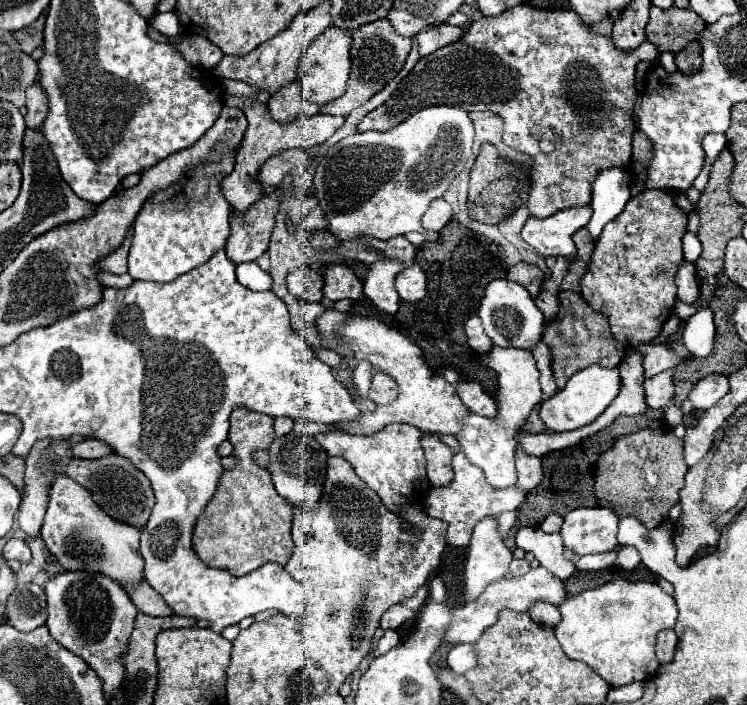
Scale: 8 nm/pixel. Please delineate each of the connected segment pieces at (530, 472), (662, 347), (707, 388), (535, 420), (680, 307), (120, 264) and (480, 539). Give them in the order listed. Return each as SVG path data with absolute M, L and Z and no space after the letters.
M522 448L516 450L516 470L518 470L518 488L530 492L542 480L542 466L540 458L524 452Z
M642 344L642 346L636 346L636 350L644 354L644 376L646 378L652 378L658 372L664 372L680 362L676 352L666 344Z
M710 374L706 378L702 378L694 390L690 392L688 400L692 400L694 408L698 410L708 410L714 404L718 404L726 394L730 392L730 384L728 378L724 374Z
M538 404L534 410L532 410L532 414L530 414L528 422L524 424L522 432L544 432L544 430L546 430L544 422L542 422L542 420L540 420L540 416L538 416L538 410L540 410L540 404Z
M678 300L676 306L674 306L674 312L680 320L688 320L692 314L696 314L696 306L694 304L684 304L684 302Z
M134 226L128 230L124 242L120 248L116 248L112 254L104 256L102 260L98 260L98 270L102 272L112 272L112 274L126 274L128 272L128 248L130 248L130 242L132 242L132 230Z
M486 516L476 524L468 548L468 580L462 592L464 602L476 600L490 582L506 578L512 562L512 550L504 544L494 516Z

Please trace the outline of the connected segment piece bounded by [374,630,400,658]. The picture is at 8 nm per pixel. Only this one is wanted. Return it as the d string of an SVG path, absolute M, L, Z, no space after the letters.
M386 630L386 632L384 632L384 636L380 638L380 644L378 644L378 648L374 650L374 658L378 658L378 656L386 654L386 652L388 652L388 650L392 650L392 648L394 648L398 642L400 642L398 634L396 634L394 630Z

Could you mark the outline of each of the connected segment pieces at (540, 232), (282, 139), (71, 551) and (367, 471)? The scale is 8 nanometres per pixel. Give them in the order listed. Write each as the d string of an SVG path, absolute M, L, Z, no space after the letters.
M572 206L568 210L560 210L548 218L528 216L522 238L542 256L576 256L576 246L572 242L572 234L586 226L592 218L592 206Z
M246 102L244 104L244 114L248 118L248 130L242 138L242 144L238 148L238 154L236 154L236 166L234 166L234 172L230 172L220 188L222 188L222 194L224 198L236 208L236 210L246 210L248 206L252 206L262 194L264 194L264 188L254 180L256 174L258 174L258 168L260 164L270 158L272 154L280 152L280 150L286 150L286 148L292 148L292 146L316 146L316 144L322 144L326 142L342 124L344 124L344 118L334 118L334 116L322 116L322 114L314 114L314 116L308 116L308 114L300 114L294 122L276 122L270 112L268 112L268 106L266 104L260 104L260 102Z
M70 476L56 478L56 482L50 488L50 502L48 502L44 524L42 524L42 530L40 530L40 538L44 540L48 552L58 560L58 564L66 572L68 570L70 572L74 572L74 570L96 572L96 574L112 578L122 588L126 588L126 586L138 586L144 580L144 562L142 562L142 556L140 556L140 550L138 550L140 548L140 528L110 518L94 502L92 494L84 486L80 486L76 480L72 480Z
M388 424L372 436L352 436L338 430L316 434L316 440L326 448L326 452L350 462L362 482L374 488L382 504L392 512L400 512L408 504L424 506L426 490L420 488L420 480L426 478L426 458L420 438L422 432L416 426L406 424Z

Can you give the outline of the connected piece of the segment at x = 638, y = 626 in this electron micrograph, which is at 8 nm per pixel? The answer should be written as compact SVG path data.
M614 580L600 588L568 596L558 610L562 614L562 620L554 628L554 632L566 656L572 660L586 662L610 686L624 686L630 682L644 682L654 678L660 668L660 662L656 658L656 636L660 630L674 628L674 622L678 618L676 600L670 594L666 594L658 584L630 580Z

